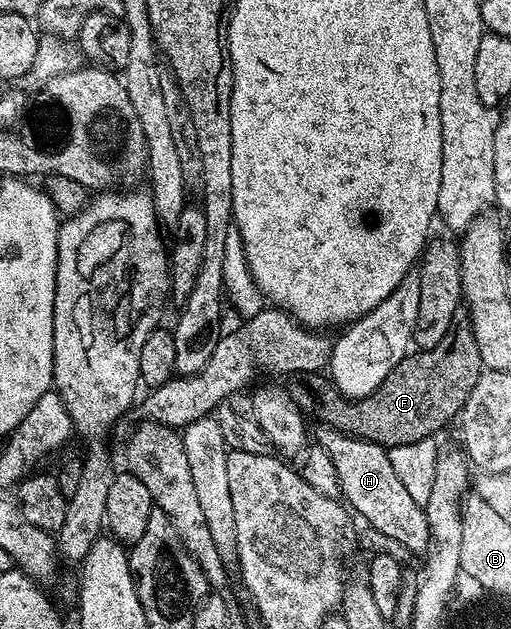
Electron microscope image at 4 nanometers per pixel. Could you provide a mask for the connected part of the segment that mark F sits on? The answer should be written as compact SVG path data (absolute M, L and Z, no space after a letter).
M459 309L448 333L444 333L434 347L408 354L370 396L347 399L325 374L316 371L291 378L288 390L303 416L323 423L323 428L353 435L355 439L367 439L389 449L435 438L437 431L444 430L452 421L454 423L483 370L476 333L472 333L472 321L465 310Z

